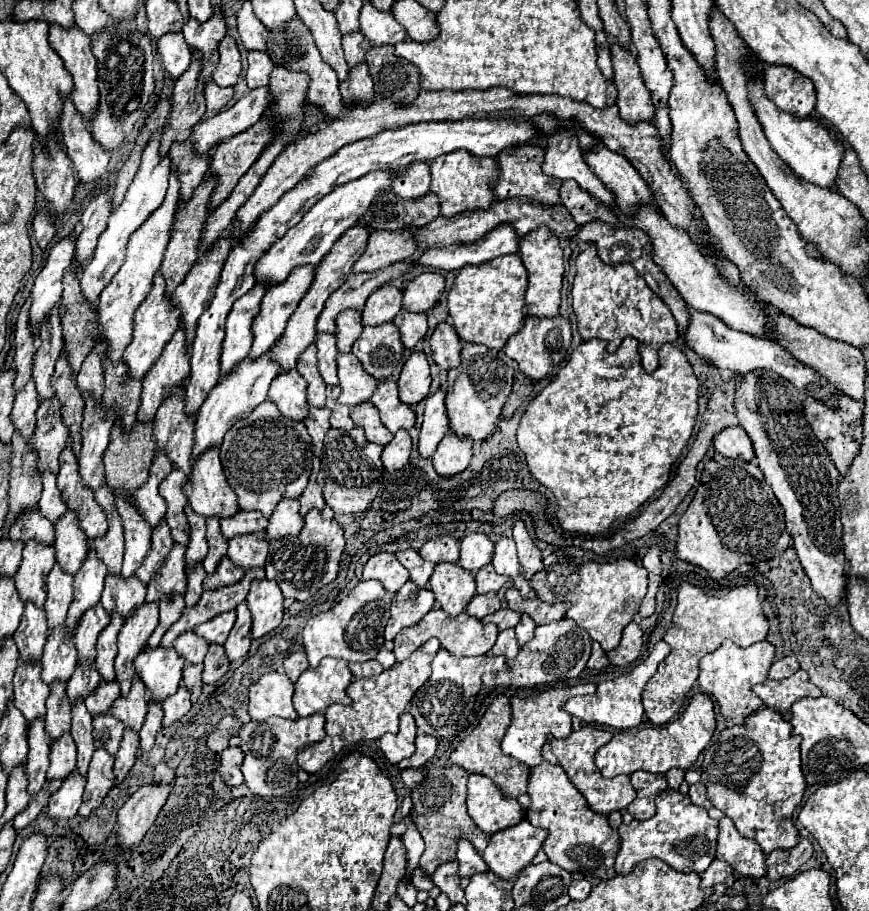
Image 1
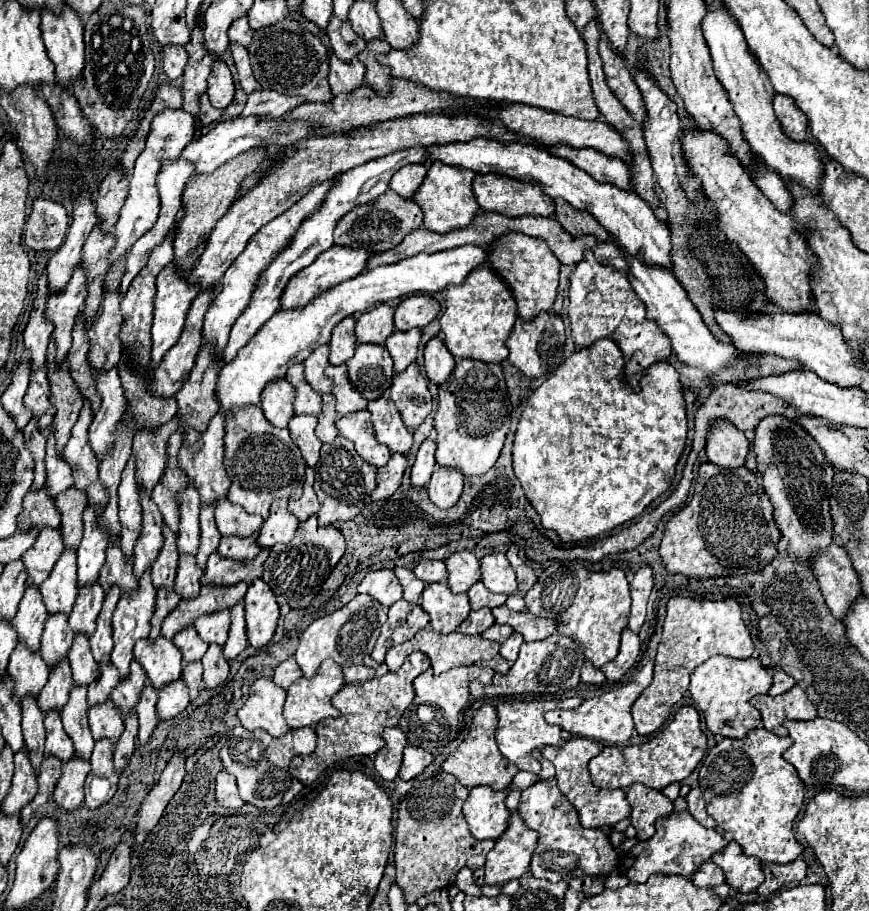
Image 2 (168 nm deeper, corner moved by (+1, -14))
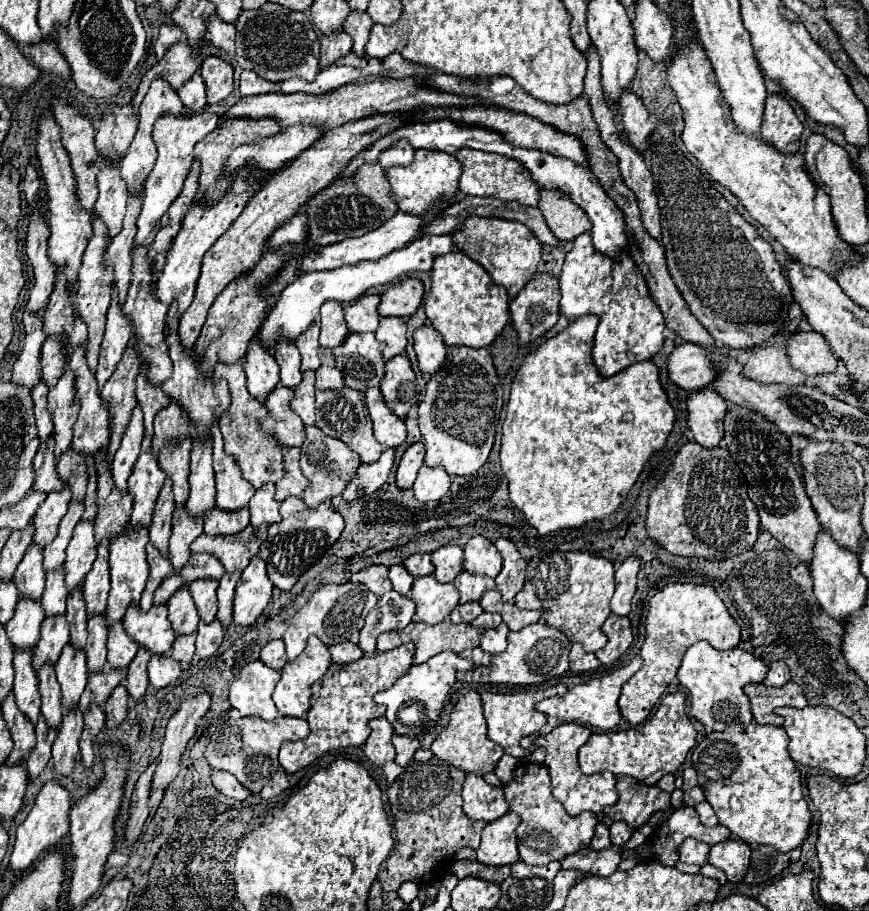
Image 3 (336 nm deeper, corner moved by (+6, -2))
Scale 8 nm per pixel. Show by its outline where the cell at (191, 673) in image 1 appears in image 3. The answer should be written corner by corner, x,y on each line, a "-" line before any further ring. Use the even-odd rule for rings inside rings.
189,634
189,636
177,636
169,656
177,662
181,662
183,670
187,672
191,668
191,660
193,660
193,654
195,654
195,634

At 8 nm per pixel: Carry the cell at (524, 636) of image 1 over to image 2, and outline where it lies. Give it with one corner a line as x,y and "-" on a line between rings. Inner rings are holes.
512,634
502,646
500,646
500,656
504,658
504,660
508,660
510,664
512,662
516,662
516,658
518,658
518,650
520,650
520,644
522,644
524,640
520,638
520,634

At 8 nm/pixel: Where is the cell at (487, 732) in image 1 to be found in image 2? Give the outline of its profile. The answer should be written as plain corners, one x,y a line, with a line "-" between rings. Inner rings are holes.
486,704
474,712
472,726
470,726
466,740
442,762
444,772
450,772
452,776
456,776
458,782
466,788
490,786
492,790
504,790
516,776
518,768
500,754
496,740
494,740
494,732
496,732
496,710

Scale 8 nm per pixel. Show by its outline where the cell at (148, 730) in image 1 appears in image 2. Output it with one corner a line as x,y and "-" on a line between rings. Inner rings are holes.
144,684
142,692
140,692
140,700
136,704
136,714
138,714
138,720
140,720
140,732
138,732
138,738
140,738
140,744
146,744
150,734
154,732
156,724
158,724
158,714
156,714
156,690
152,684

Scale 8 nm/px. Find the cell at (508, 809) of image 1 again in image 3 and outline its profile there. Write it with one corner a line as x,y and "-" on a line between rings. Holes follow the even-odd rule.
469,774
463,784
463,810
471,816
497,816
501,818
509,806
501,788
489,786
481,776

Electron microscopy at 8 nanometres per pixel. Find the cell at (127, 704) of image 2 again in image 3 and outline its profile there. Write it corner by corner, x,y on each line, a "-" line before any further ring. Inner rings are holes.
117,622
115,626
111,626
109,630
109,642
107,642
107,662
111,668
115,670
125,670
131,662
131,658
135,658
139,644
135,644
135,640
131,640
125,630
123,624

